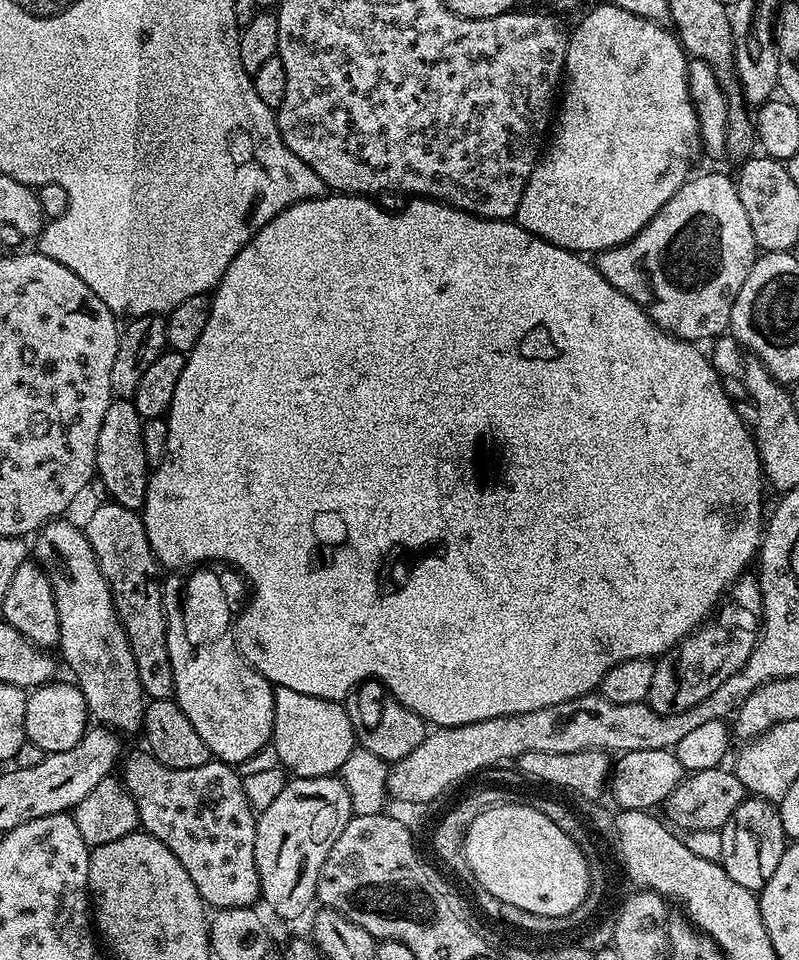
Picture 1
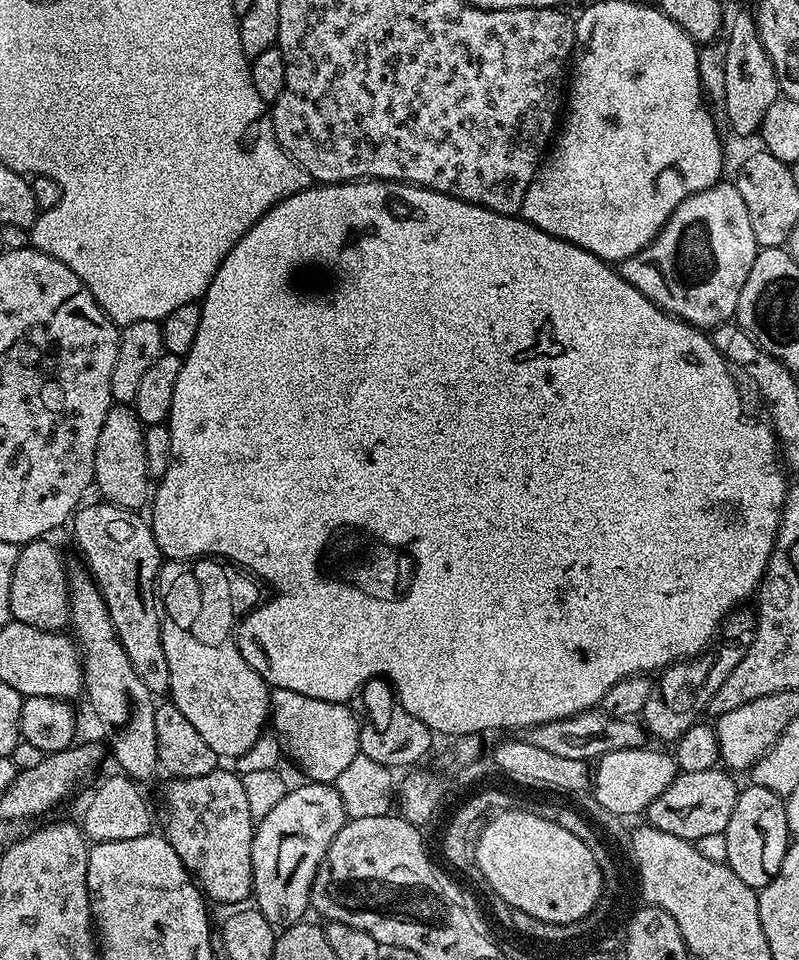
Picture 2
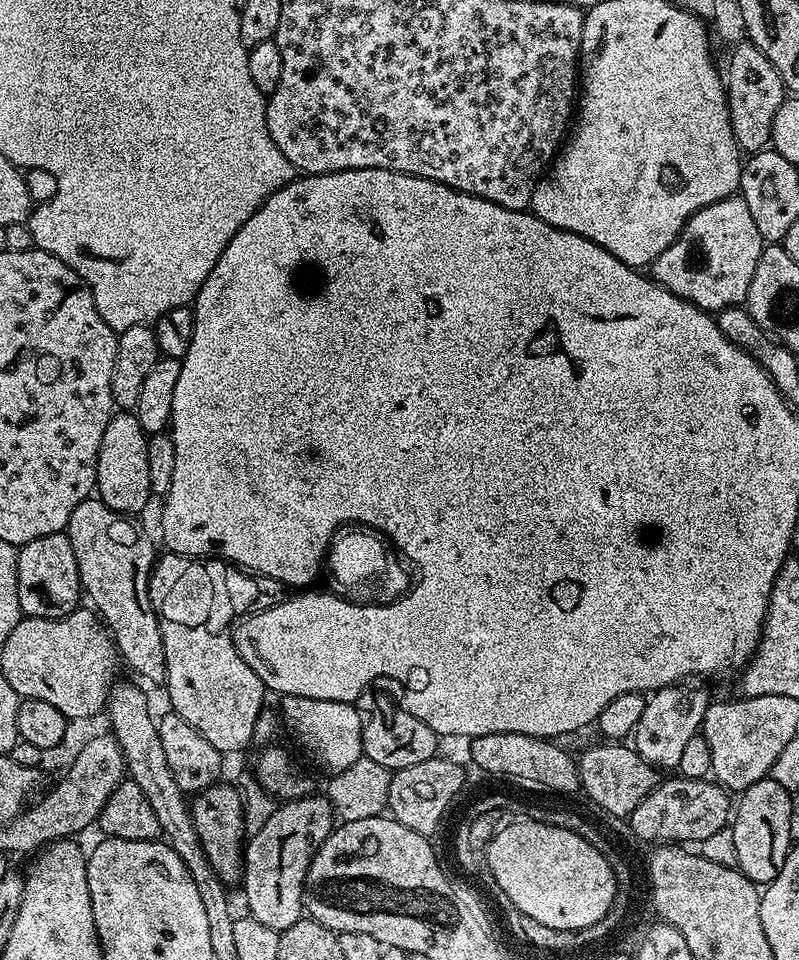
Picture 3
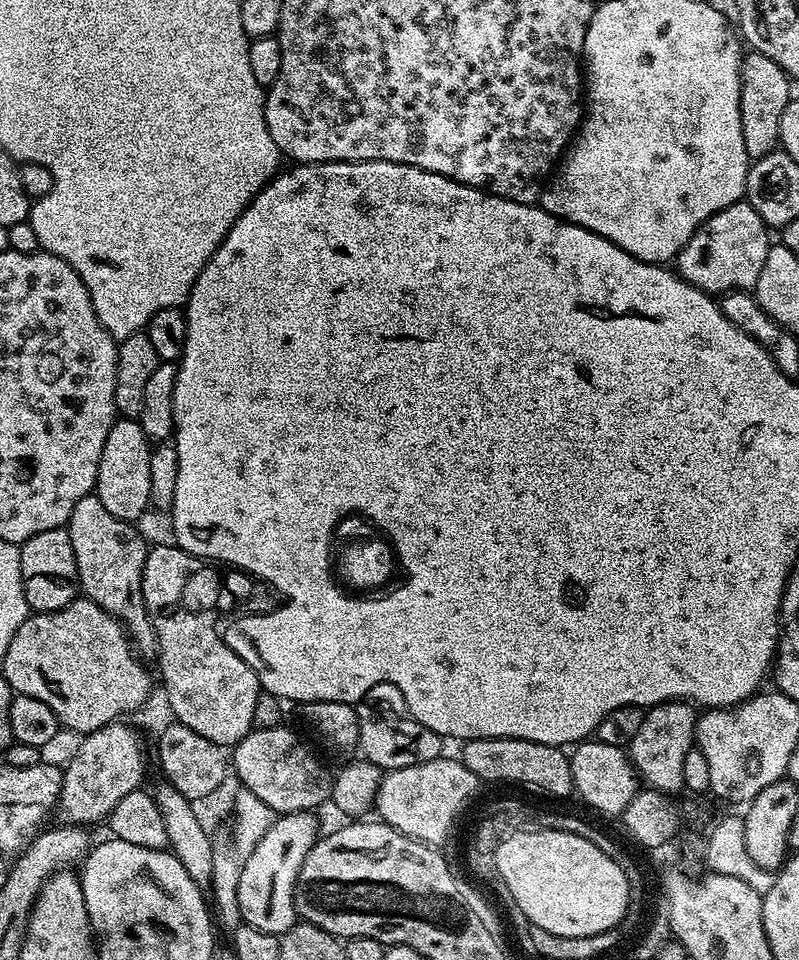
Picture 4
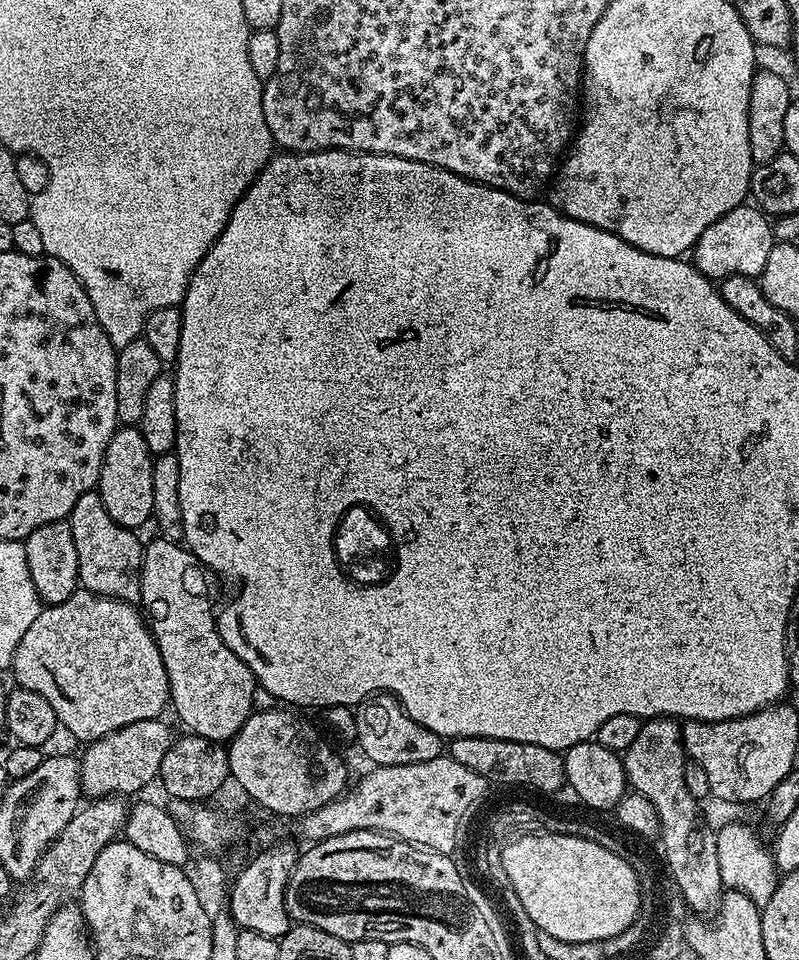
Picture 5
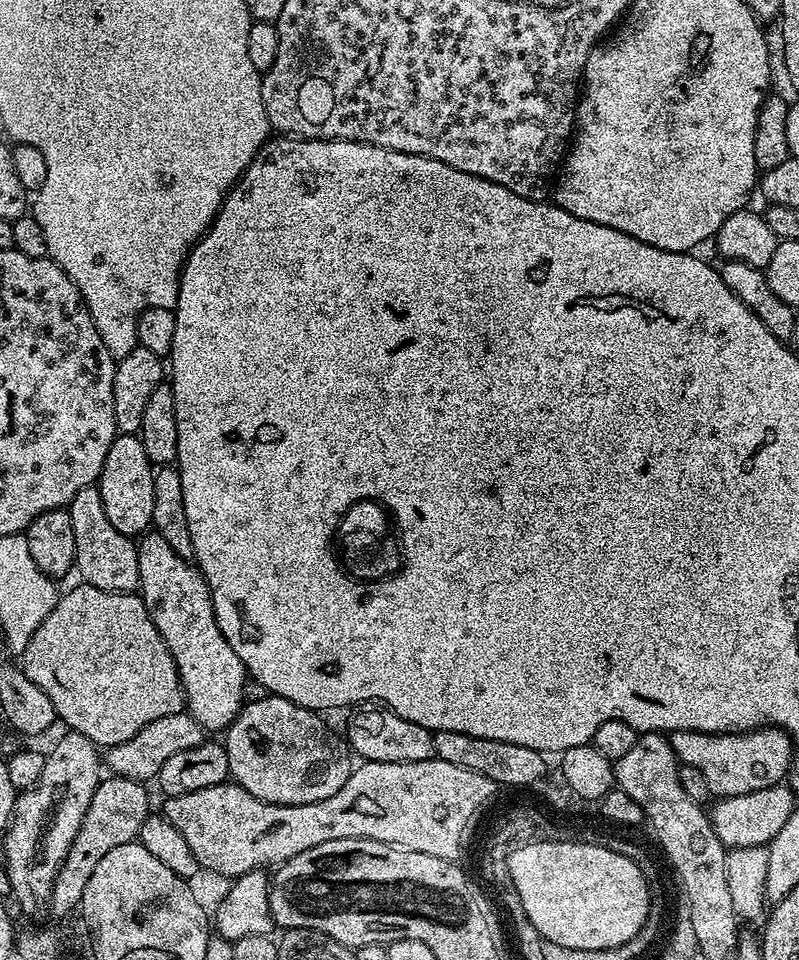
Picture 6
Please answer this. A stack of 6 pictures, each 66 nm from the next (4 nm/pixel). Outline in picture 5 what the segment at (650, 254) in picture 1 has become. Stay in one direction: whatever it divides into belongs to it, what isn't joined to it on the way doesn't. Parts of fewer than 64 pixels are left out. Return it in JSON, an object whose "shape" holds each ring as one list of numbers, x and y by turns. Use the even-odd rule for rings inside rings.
{"shape":[[741,206,706,226,690,256,700,273,713,282,734,274,758,278,766,266,766,258,770,258,773,243,773,225,769,217,755,206]]}

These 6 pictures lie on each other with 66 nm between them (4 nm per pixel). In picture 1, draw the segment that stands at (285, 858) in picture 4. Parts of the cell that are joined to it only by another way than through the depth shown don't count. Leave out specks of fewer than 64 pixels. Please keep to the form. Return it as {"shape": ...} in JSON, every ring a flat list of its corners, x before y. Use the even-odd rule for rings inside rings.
{"shape":[[339,775,289,779,278,798,259,813,254,838,254,858,260,875,260,895,263,903,268,903,270,911,277,912,284,920,292,920,314,904,318,874,326,862,326,854,330,854,330,846,338,842,338,834,346,830,352,817,350,792]]}

